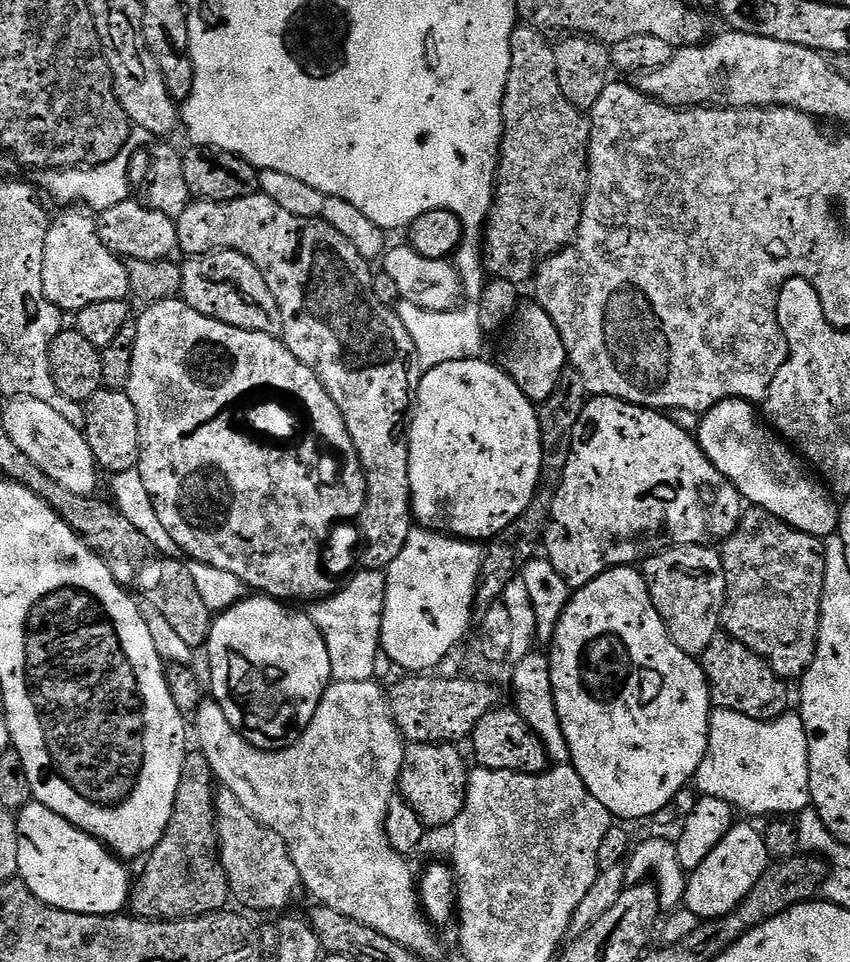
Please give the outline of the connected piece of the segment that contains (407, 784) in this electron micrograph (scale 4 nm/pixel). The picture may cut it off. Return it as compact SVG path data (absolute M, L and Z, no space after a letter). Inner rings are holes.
M455 743L414 744L404 750L404 761L400 767L399 795L418 814L425 829L447 829L458 818L466 802L469 765L464 765L464 756Z

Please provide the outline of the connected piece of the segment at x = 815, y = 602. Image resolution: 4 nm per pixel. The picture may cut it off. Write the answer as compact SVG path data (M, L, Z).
M748 506L743 509L738 526L723 541L719 554L726 574L723 631L742 642L742 646L749 648L754 654L761 656L785 681L792 682L792 679L795 681L803 677L810 662L814 662L818 646L820 607L826 578L824 540L792 528L766 510Z

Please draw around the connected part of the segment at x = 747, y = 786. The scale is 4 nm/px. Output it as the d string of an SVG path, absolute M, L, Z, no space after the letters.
M725 708L713 711L708 719L708 749L694 777L703 795L722 798L737 813L749 812L752 816L788 818L791 812L800 812L810 804L810 762L806 730L799 714L785 714L777 720L755 720L746 714Z

